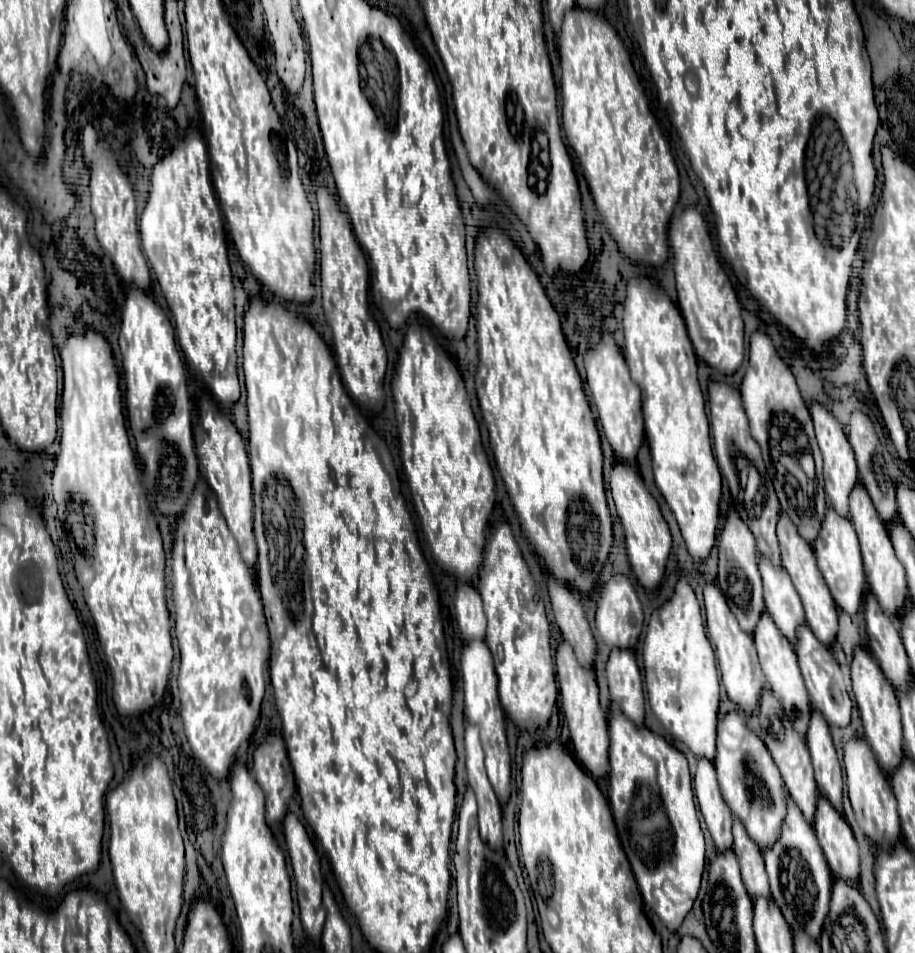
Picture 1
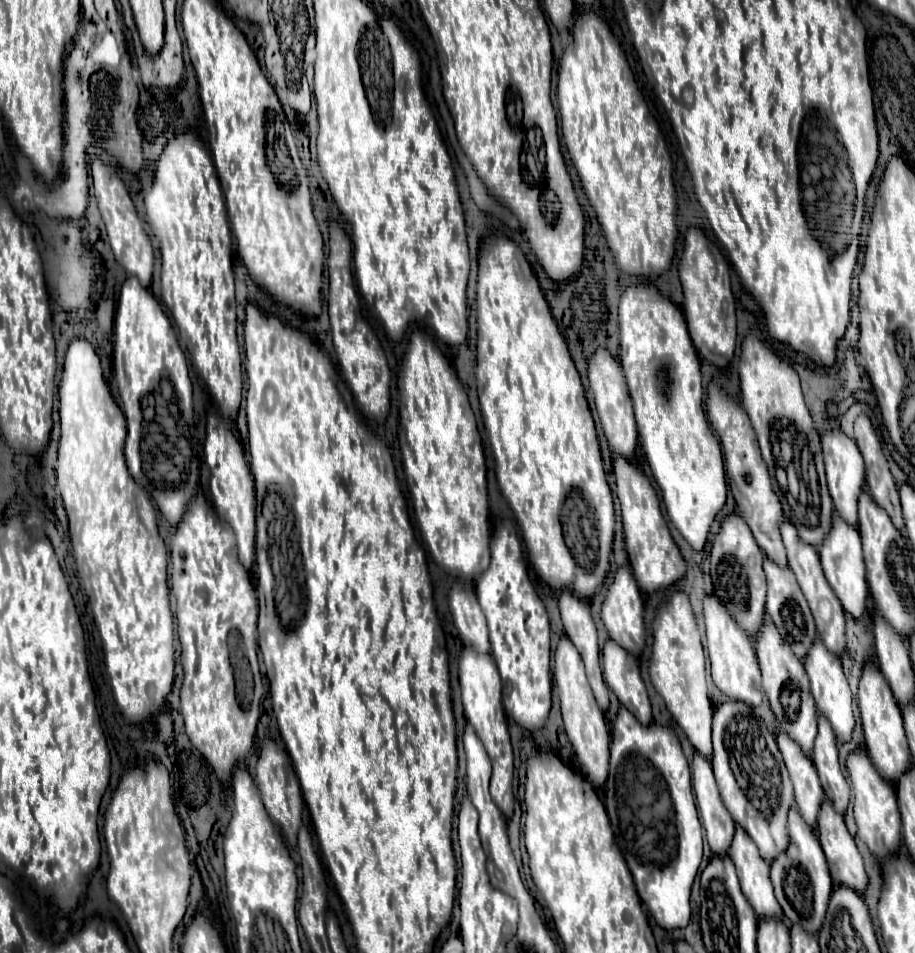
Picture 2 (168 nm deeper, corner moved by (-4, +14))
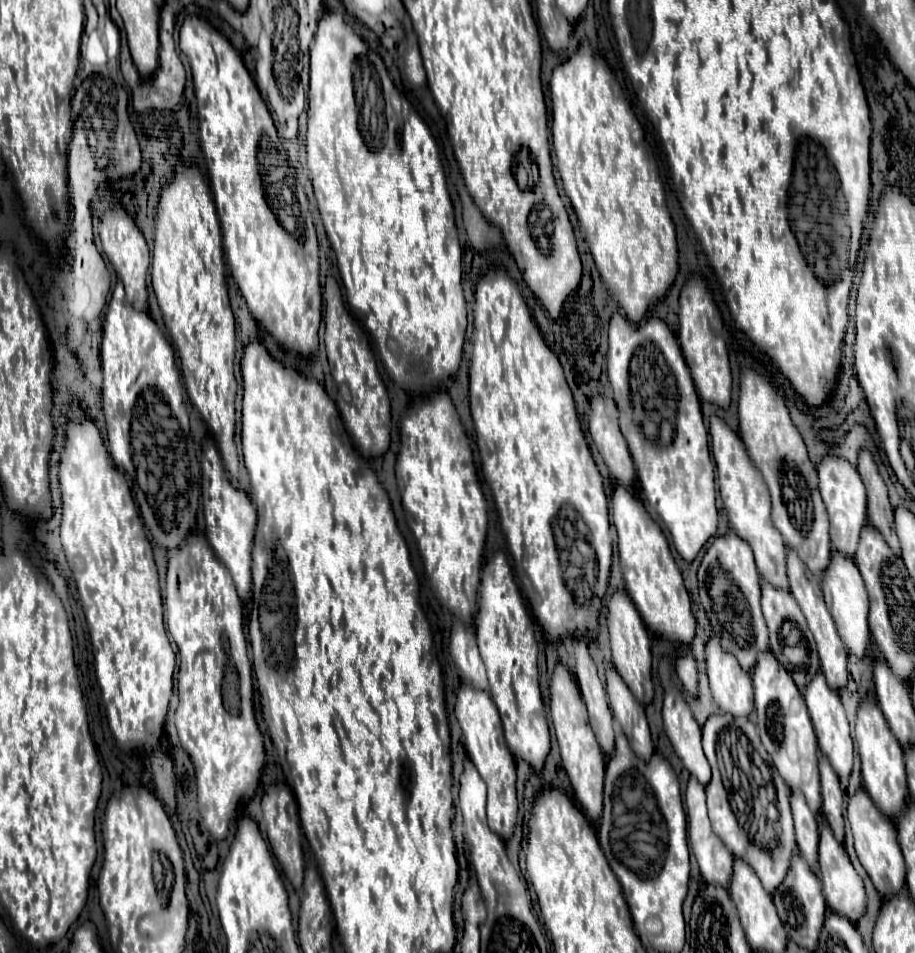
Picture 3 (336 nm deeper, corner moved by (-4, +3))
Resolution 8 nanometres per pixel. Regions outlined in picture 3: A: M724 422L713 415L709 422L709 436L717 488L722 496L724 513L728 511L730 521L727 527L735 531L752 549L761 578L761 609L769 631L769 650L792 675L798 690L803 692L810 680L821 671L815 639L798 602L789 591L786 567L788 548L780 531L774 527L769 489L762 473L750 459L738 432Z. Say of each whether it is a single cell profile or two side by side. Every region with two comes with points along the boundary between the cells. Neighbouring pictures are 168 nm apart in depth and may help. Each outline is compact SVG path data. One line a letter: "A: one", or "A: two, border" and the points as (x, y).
A: two, border (761, 580), (765, 579), (773, 586), (788, 590)

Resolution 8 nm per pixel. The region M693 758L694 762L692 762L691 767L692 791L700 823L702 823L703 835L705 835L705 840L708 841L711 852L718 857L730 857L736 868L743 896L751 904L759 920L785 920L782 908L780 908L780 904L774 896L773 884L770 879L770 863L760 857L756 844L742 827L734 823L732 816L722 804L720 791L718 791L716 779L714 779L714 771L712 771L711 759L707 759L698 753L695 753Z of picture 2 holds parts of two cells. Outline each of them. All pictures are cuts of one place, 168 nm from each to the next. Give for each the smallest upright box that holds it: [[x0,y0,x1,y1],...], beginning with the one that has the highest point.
[[691,754,736,856],[728,826,783,920]]

